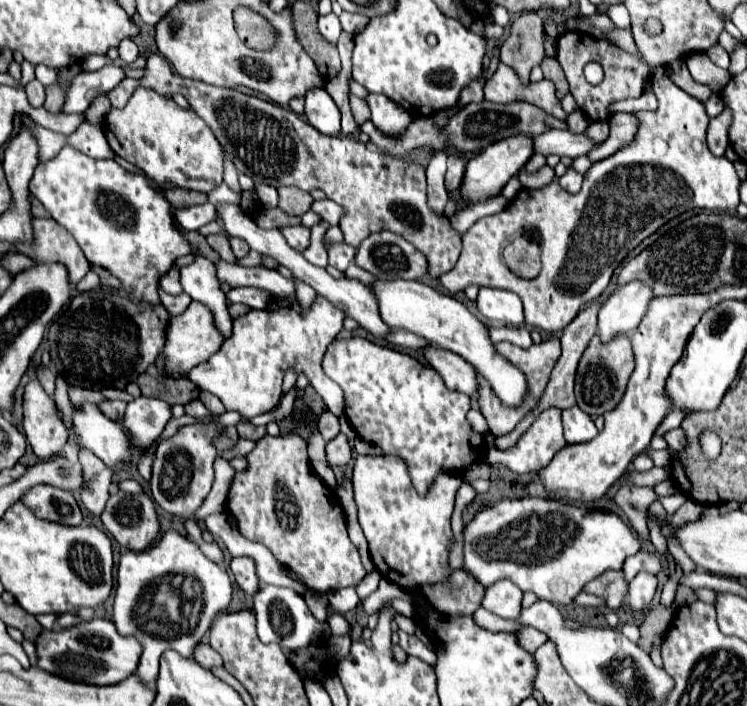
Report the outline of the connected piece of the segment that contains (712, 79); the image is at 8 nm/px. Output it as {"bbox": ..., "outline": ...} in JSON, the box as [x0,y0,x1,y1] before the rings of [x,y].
{"bbox":[687,55,731,91],"outline":[[[691,55],[687,59],[687,67],[689,67],[691,77],[697,83],[713,87],[713,91],[721,91],[731,79],[731,73],[721,69],[721,67],[717,67],[715,63],[711,63],[707,55]]]}

